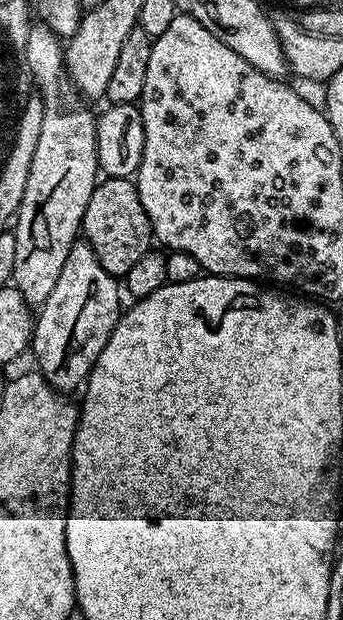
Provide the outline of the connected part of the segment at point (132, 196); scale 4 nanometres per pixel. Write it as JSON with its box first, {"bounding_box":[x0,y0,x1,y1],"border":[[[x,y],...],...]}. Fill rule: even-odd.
{"bounding_box":[81,178,155,278],"border":[[[105,178],[98,183],[91,194],[91,202],[87,202],[87,210],[81,223],[84,243],[95,250],[95,258],[99,258],[99,266],[107,270],[115,278],[124,278],[143,258],[143,254],[151,251],[155,237],[153,227],[147,218],[147,210],[143,210],[143,202],[139,202],[136,183],[132,179],[114,180]]]}

